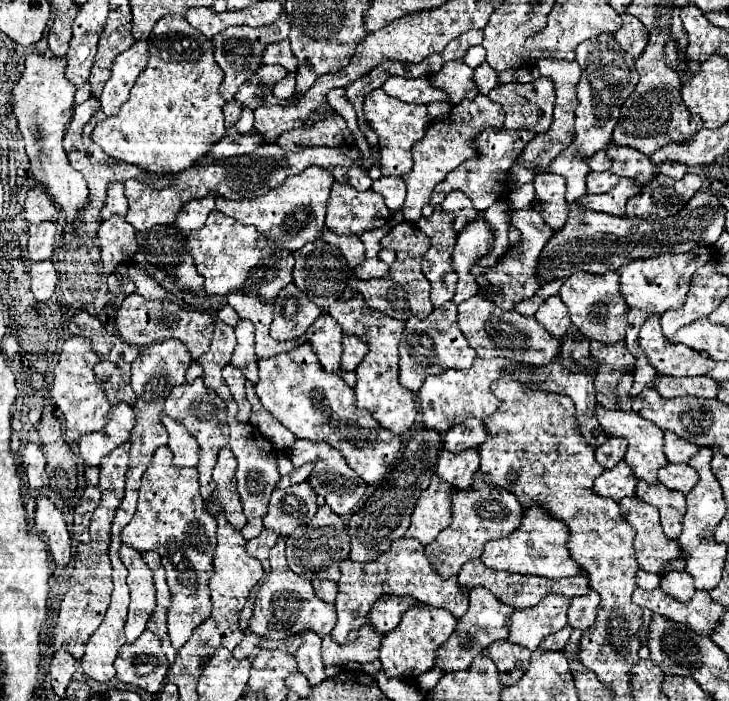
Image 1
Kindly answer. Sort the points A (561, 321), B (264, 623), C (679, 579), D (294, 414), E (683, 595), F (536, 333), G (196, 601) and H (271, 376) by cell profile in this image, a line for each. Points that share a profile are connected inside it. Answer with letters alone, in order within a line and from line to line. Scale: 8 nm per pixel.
A
B
C E
D H
F
G

